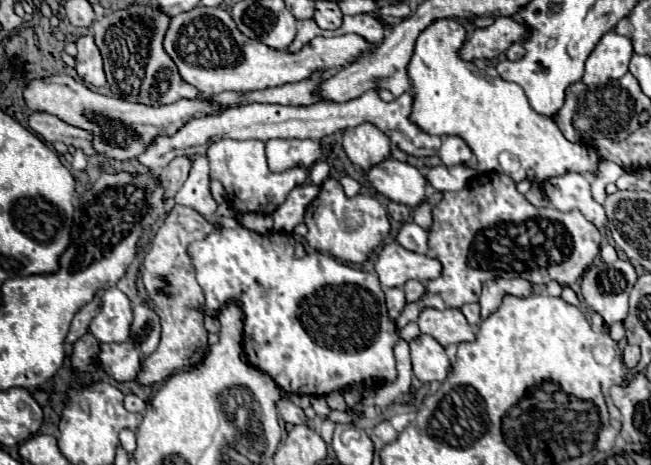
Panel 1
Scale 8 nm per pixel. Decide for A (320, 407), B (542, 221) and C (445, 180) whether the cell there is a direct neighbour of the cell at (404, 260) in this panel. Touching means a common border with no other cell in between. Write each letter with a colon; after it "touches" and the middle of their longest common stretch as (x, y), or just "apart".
A: apart
B: touches (440, 264)
C: apart

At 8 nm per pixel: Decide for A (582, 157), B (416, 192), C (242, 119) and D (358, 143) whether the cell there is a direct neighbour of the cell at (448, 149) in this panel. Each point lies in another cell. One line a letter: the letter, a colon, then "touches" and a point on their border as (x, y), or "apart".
A: touches (463, 141)
B: apart
C: touches (440, 146)
D: apart

